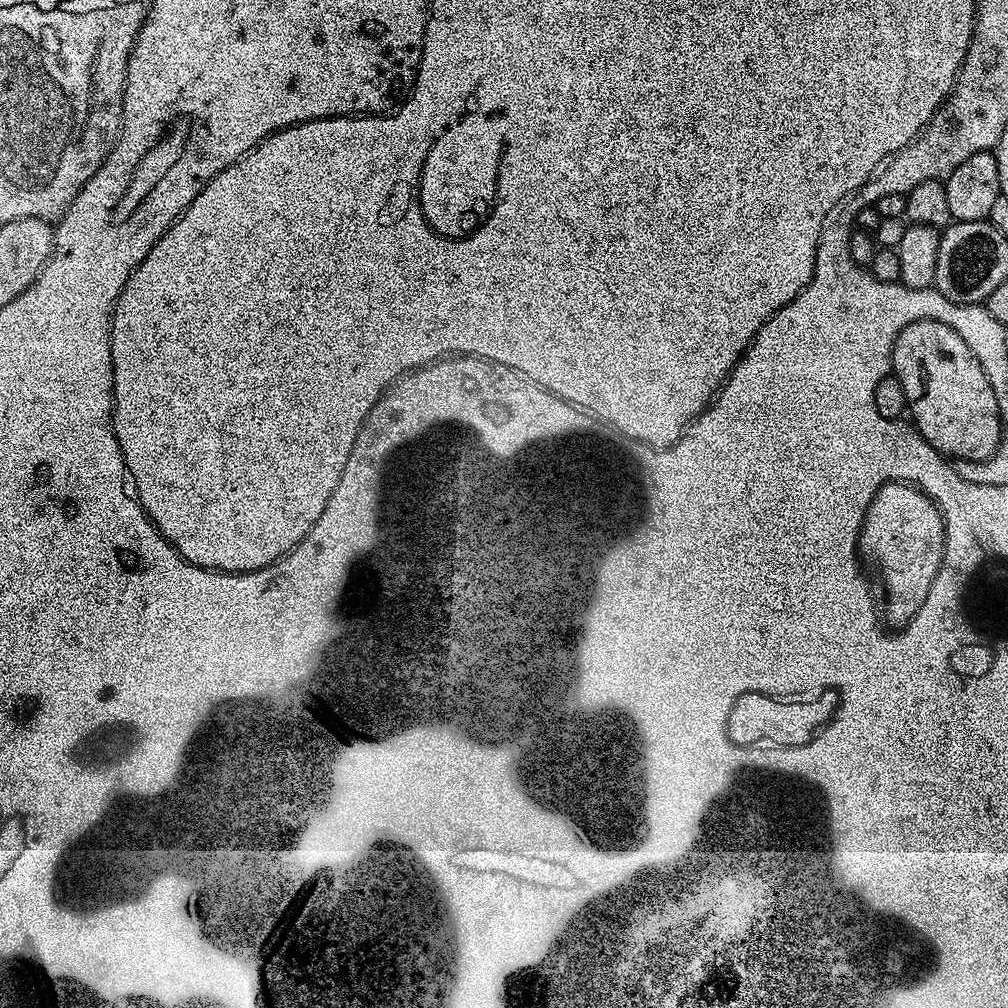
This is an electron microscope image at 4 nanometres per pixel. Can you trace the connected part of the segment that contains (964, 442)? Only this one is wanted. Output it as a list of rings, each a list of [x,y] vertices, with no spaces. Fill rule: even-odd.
[[[937,320],[914,321],[897,334],[894,342],[891,371],[899,376],[902,390],[908,392],[908,412],[916,415],[914,427],[924,434],[934,450],[953,461],[967,458],[988,460],[998,446],[998,402],[990,398],[986,370],[980,368],[980,363],[974,349],[966,346],[953,328]]]

